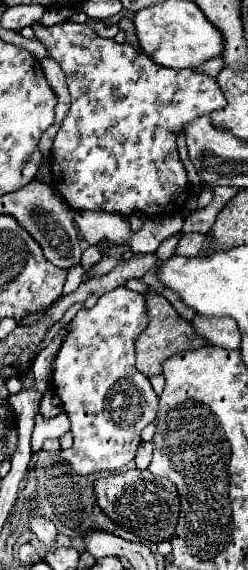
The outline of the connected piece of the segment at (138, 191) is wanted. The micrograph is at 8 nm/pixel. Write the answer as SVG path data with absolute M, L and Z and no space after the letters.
M33 23L33 31L35 31L35 39L39 39L47 51L49 51L49 59L57 61L67 77L67 87L71 93L71 109L67 113L67 117L63 119L57 137L53 141L53 151L51 151L51 175L53 175L53 183L57 187L57 191L63 195L63 199L69 203L69 207L73 209L103 209L103 211L111 211L111 213L119 213L119 215L131 215L135 211L143 213L143 215L177 215L185 201L187 201L187 171L179 159L179 151L177 151L177 137L183 135L185 125L191 123L193 119L201 117L201 115L209 115L217 109L225 107L225 97L219 89L219 83L209 77L203 71L197 69L167 69L163 65L157 65L149 55L145 55L145 51L141 47L135 47L131 43L117 43L115 39L105 39L101 35L97 35L87 23L57 23L53 27L45 27L39 23Z

